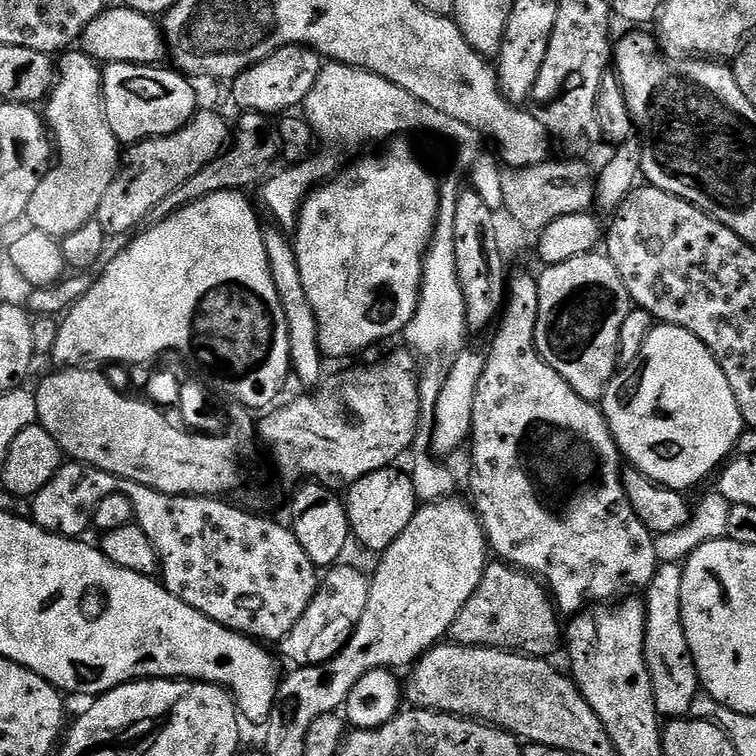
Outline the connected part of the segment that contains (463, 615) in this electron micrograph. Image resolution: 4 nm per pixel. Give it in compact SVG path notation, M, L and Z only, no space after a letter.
M492 562L485 567L474 594L470 594L470 602L466 602L458 618L454 618L450 640L467 648L523 650L529 656L548 658L562 644L562 620L560 624L559 618L549 589L537 577L510 564Z

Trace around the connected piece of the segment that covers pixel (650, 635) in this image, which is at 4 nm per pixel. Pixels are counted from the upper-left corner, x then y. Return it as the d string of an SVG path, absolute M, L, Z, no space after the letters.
M661 563L642 596L646 610L644 657L654 686L654 702L661 718L687 717L690 702L694 702L697 692L701 691L700 675L696 673L686 642L686 630L682 626L683 573L679 563Z

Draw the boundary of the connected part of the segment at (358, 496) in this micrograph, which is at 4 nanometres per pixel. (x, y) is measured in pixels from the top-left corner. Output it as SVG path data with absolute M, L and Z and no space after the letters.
M393 466L366 474L366 478L354 482L346 492L348 521L355 543L360 543L375 554L383 554L396 541L398 534L410 526L410 518L414 518L418 507L411 475L407 471L399 472L398 469Z

